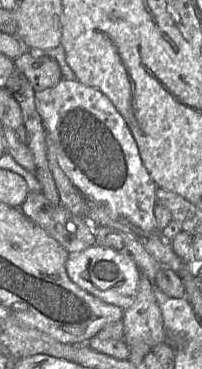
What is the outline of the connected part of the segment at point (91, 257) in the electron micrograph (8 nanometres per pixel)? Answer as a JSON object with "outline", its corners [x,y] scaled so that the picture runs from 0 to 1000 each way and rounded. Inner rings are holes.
{"outline":[[[495,664],[347,686],[327,710],[327,737],[396,780],[525,821],[589,829],[614,843],[668,821],[703,745],[673,710],[639,691]]]}

